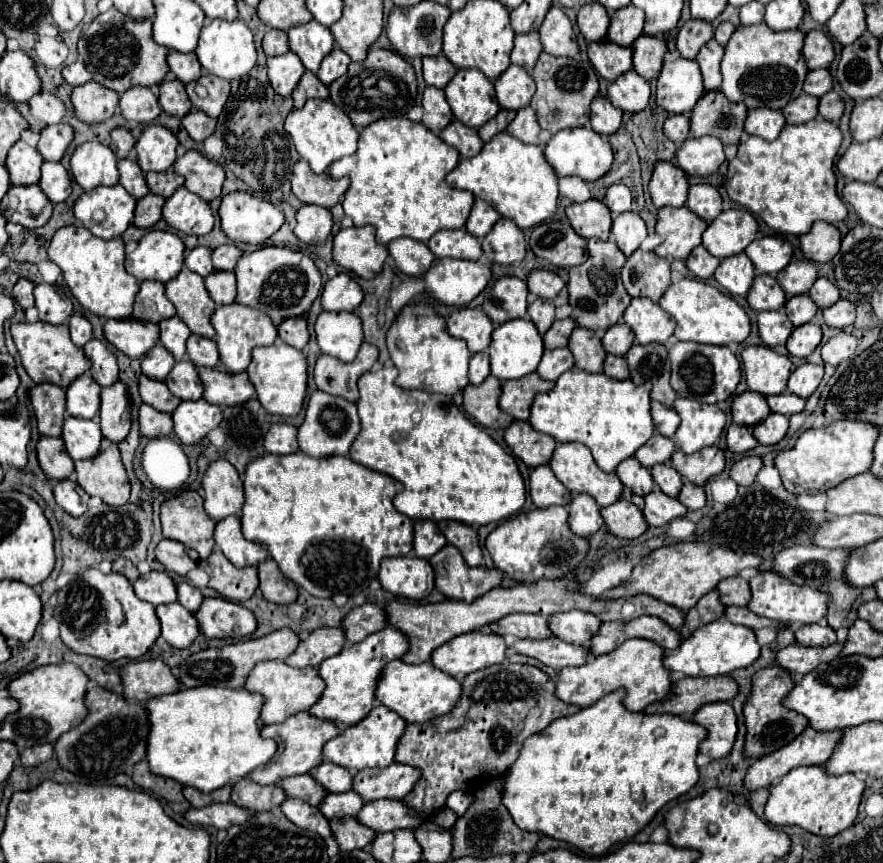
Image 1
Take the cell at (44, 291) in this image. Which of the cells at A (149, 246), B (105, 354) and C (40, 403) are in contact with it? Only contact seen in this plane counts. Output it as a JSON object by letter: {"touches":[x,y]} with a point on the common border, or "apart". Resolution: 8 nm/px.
{"A":"apart","B":"apart","C":"apart"}

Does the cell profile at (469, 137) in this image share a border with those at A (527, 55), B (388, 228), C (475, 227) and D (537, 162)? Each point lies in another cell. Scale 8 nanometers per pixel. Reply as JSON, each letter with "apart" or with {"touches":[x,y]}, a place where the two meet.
{"A":"apart","B":{"touches":[449,145]},"C":"apart","D":{"touches":[475,155]}}

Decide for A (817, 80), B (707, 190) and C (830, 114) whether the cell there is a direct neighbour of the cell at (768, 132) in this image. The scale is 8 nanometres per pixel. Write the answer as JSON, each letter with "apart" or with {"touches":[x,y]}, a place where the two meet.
{"A":"apart","B":"apart","C":"apart"}

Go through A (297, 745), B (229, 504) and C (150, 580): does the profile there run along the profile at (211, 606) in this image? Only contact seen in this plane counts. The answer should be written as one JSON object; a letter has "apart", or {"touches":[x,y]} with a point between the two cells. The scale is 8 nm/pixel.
{"A":"apart","B":"apart","C":"apart"}

